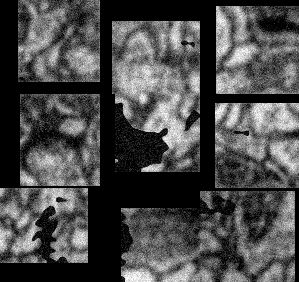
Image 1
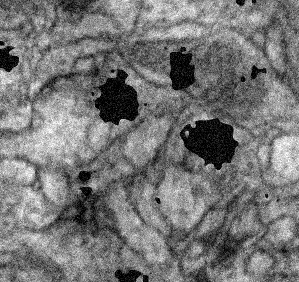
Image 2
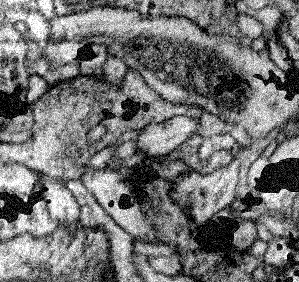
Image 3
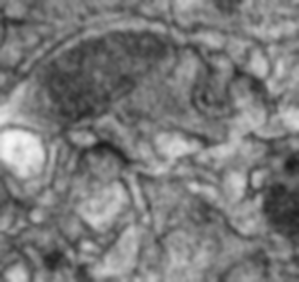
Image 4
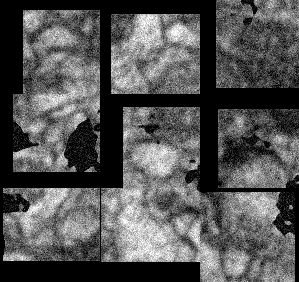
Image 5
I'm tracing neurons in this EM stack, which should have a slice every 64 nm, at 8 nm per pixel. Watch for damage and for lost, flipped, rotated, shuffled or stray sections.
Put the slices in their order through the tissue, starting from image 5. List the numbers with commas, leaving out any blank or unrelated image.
5, 1, 4, 2, 3

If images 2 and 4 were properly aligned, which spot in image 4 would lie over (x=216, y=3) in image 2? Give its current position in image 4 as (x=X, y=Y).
(x=102, y=1)

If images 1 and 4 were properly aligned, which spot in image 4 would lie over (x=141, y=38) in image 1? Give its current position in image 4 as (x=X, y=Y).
(x=178, y=219)

